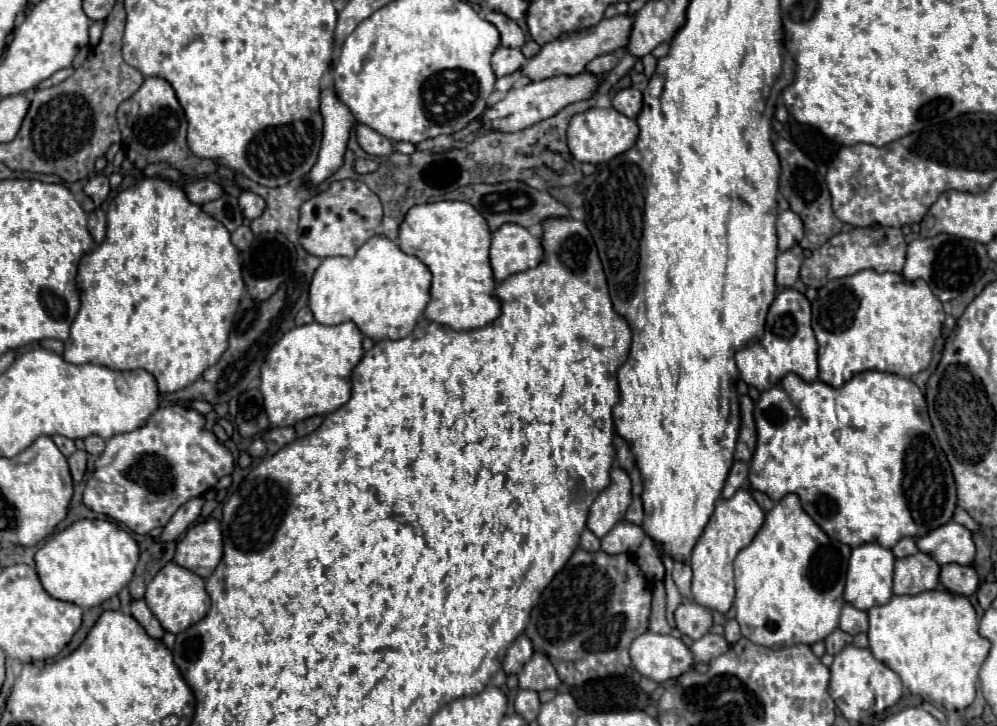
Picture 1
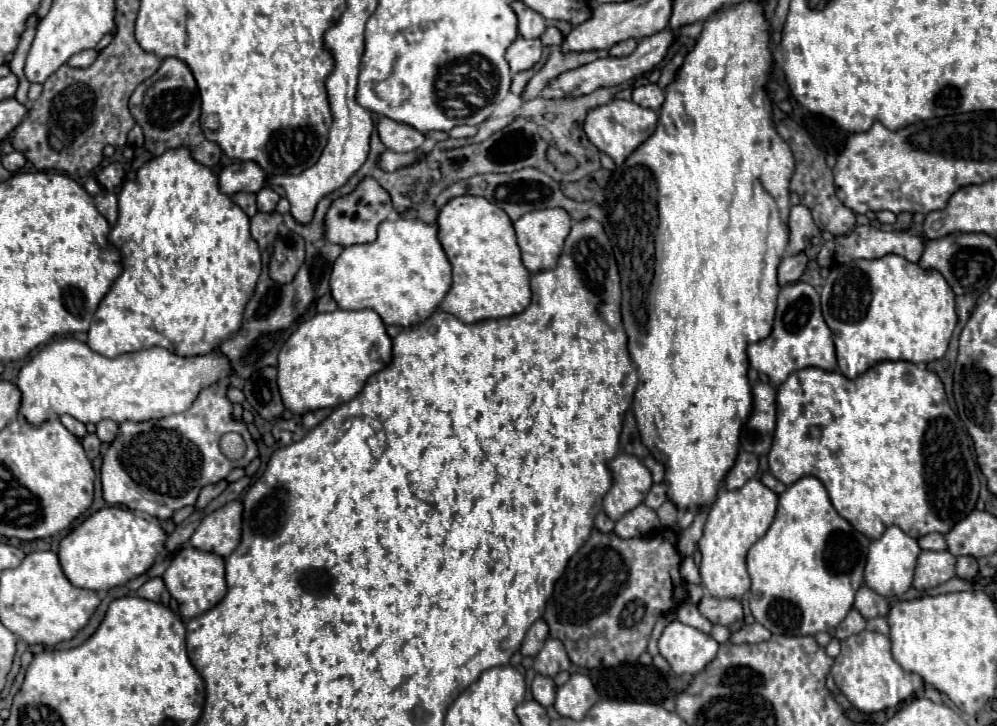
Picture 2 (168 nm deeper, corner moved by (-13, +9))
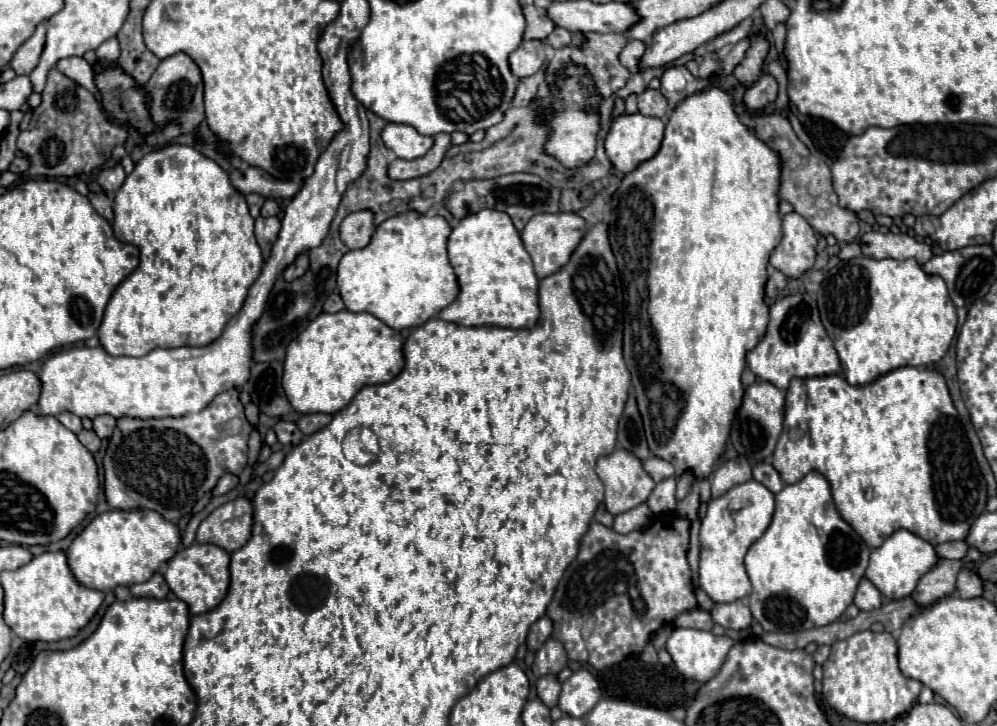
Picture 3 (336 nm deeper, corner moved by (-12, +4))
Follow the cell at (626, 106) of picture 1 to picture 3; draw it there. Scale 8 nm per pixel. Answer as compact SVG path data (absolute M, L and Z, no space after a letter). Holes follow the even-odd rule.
M649 88L639 94L637 106L639 106L641 114L657 116L657 118L663 118L667 114L667 110L669 110L665 96L659 90L649 90Z

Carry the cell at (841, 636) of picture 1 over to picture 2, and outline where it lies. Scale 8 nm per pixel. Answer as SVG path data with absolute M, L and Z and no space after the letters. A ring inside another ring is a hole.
M852 607L852 609L848 611L848 615L844 617L844 621L836 627L834 637L836 637L836 639L846 639L846 637L856 635L856 633L860 633L860 631L864 631L864 629L866 629L866 619Z

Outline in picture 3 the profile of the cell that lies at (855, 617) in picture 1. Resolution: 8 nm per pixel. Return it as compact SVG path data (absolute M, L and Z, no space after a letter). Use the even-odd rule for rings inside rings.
M863 578L859 582L857 594L855 594L855 606L863 612L871 612L871 610L879 610L883 606L883 598L879 594L879 590L867 580Z

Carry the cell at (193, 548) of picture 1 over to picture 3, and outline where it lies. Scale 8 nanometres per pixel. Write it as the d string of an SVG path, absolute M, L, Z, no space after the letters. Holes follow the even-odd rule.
M237 498L213 510L197 530L199 544L215 544L227 552L239 550L251 536L253 506L247 498Z

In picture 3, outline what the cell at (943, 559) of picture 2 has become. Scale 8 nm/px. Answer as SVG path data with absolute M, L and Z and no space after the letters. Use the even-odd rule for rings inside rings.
M969 547L966 556L961 560L939 560L917 584L915 592L911 594L919 604L931 604L935 600L945 598L947 594L955 592L955 580L963 566L969 562L979 562L981 553Z

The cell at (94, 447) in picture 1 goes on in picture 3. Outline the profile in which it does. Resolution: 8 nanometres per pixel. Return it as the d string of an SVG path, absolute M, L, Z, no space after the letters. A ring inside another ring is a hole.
M99 416L99 418L93 420L93 430L95 430L95 434L99 438L109 438L111 432L113 432L113 428L115 428L115 422L117 420L111 418L111 416Z

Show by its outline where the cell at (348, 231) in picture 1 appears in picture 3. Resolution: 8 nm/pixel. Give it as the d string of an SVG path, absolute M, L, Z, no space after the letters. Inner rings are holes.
M371 210L351 212L339 226L339 236L349 250L365 248L375 232L375 214Z

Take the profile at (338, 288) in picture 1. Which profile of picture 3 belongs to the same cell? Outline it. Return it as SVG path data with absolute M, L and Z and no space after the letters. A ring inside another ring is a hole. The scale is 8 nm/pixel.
M407 212L381 222L373 234L373 240L361 250L349 250L337 270L337 288L349 312L369 312L383 320L393 330L417 328L419 324L435 318L445 306L449 306L457 292L457 278L447 258L447 236L451 226L441 216L425 216Z

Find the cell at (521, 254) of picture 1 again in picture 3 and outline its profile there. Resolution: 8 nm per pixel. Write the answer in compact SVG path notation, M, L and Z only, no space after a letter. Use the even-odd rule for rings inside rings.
M557 212L557 214L537 214L535 218L531 218L527 222L527 226L521 232L521 240L525 250L531 254L533 266L535 266L535 274L537 278L547 278L551 274L555 274L563 264L567 264L571 252L575 250L575 246L581 242L583 234L589 230L589 224L573 214L573 212Z

